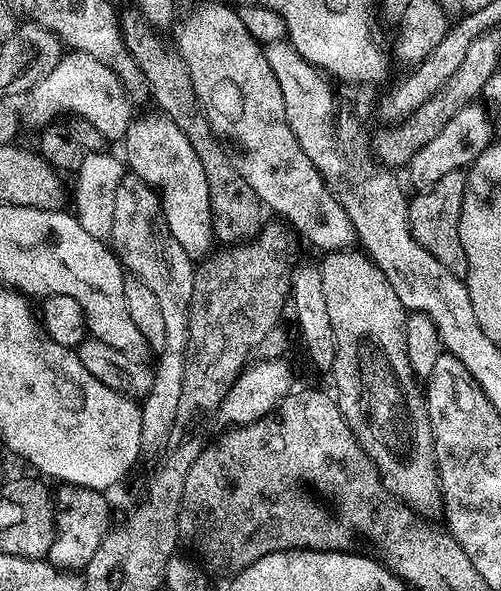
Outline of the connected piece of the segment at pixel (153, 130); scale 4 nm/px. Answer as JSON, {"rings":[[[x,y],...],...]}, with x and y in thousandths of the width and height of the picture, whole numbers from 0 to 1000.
{"rings":[[[301,190],[265,198],[255,223],[244,235],[246,272],[253,286],[273,294],[285,308],[315,318],[321,342],[327,343],[331,379],[363,413],[363,420],[387,440],[413,438],[425,428],[427,398],[423,394],[423,360],[419,359],[419,318],[411,318],[411,298],[403,291],[403,276],[387,264],[379,237],[363,230],[355,210],[329,193]]]}

